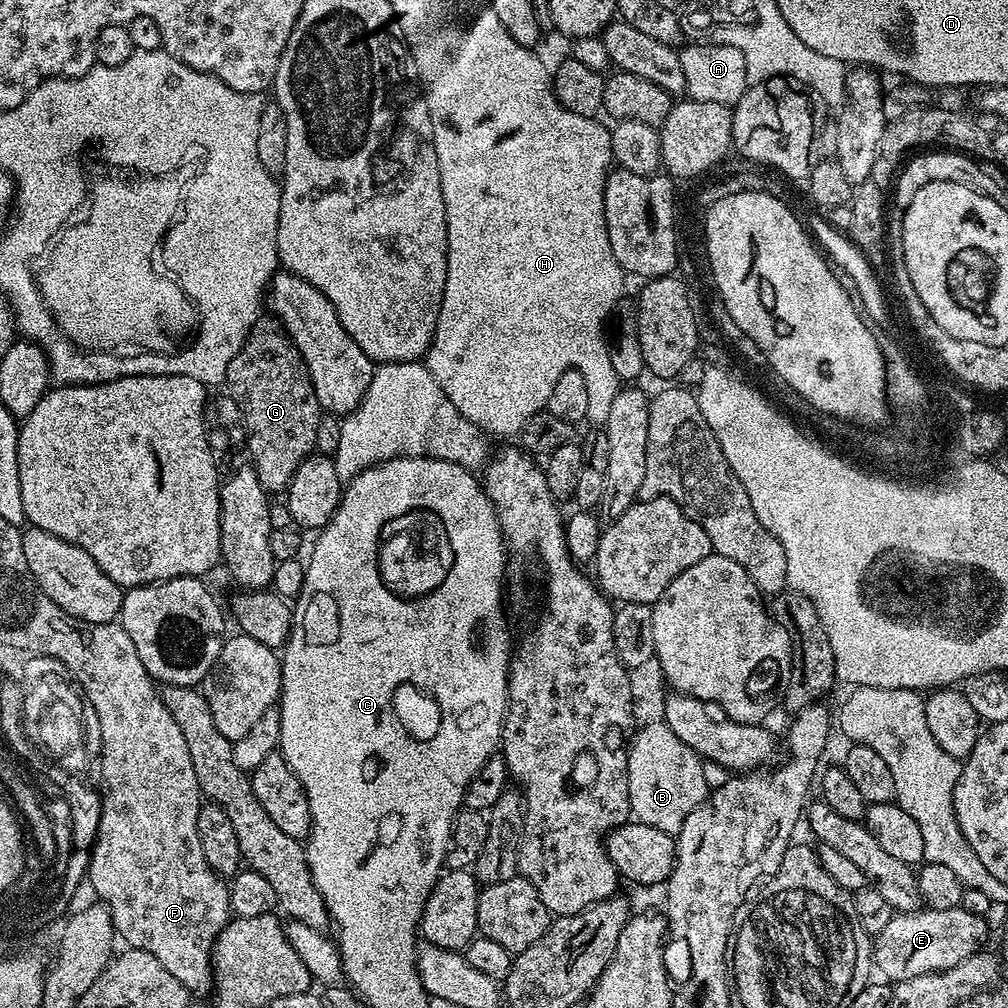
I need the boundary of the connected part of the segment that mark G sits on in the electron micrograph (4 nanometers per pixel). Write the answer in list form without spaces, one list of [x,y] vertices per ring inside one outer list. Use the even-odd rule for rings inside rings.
[[[267,318],[257,323],[242,348],[238,350],[238,354],[230,358],[230,366],[223,379],[223,383],[228,384],[227,395],[238,406],[240,416],[244,420],[246,452],[252,455],[250,467],[258,474],[264,491],[269,494],[283,493],[294,478],[298,466],[302,466],[306,457],[313,455],[322,415],[306,362],[297,350],[296,343],[292,341],[291,335],[279,323],[277,324]]]

